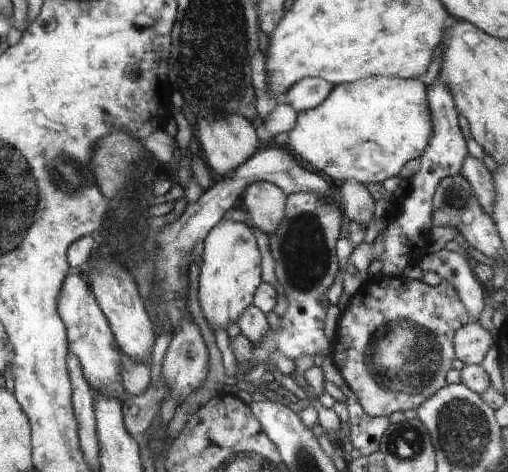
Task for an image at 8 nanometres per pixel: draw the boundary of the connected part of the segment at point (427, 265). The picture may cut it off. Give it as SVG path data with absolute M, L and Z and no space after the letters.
M441 249L424 255L417 265L426 272L432 270L444 281L451 282L459 293L464 306L472 317L478 321L482 310L488 308L484 304L484 290L473 273L473 262L457 251Z

